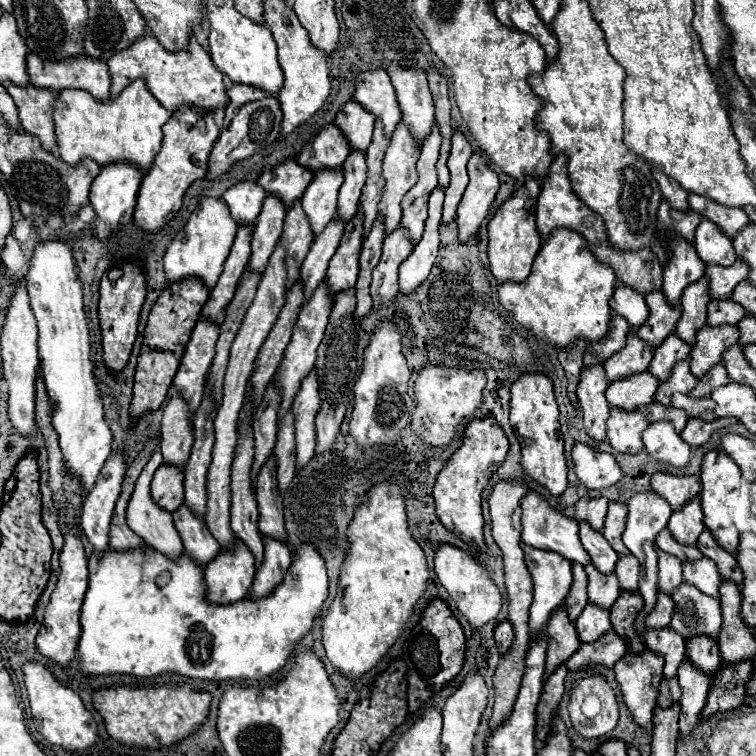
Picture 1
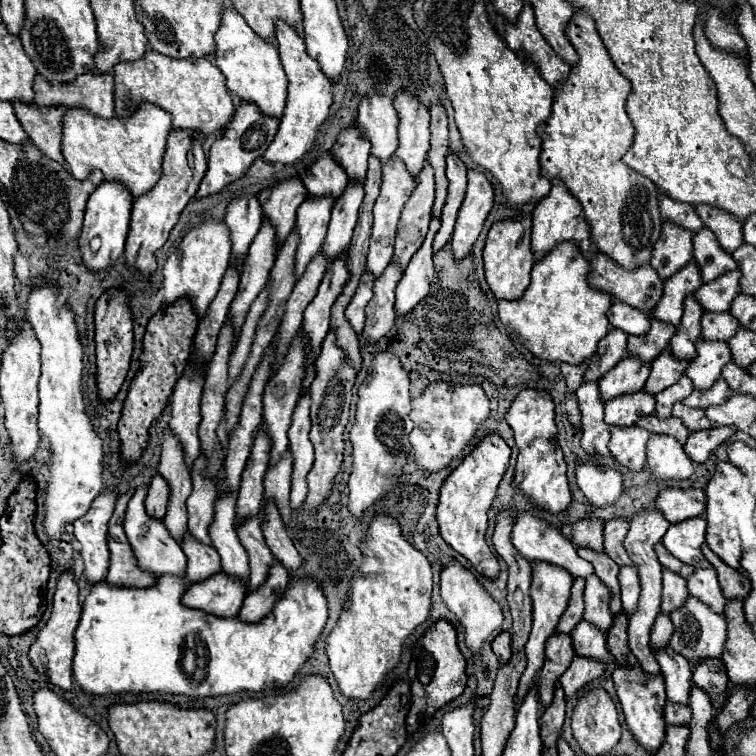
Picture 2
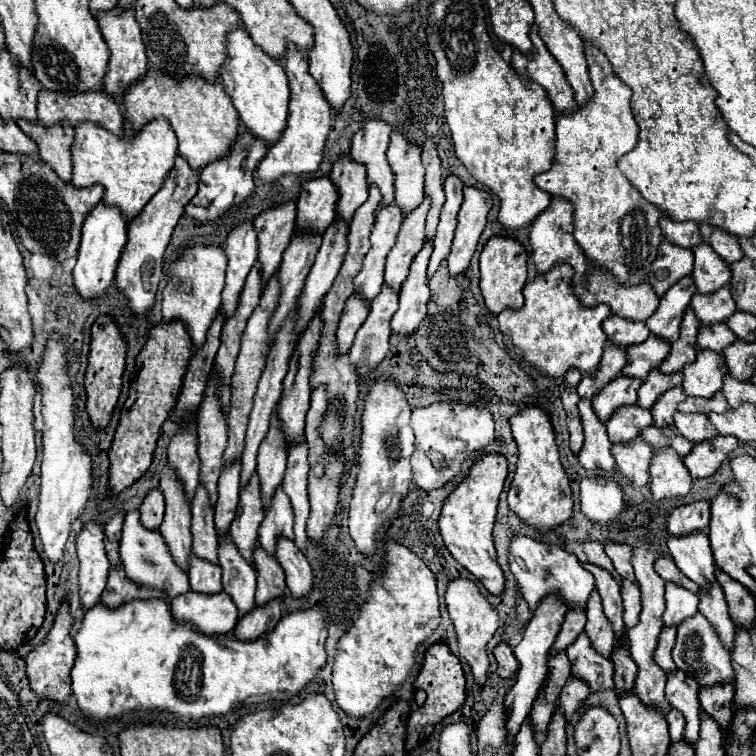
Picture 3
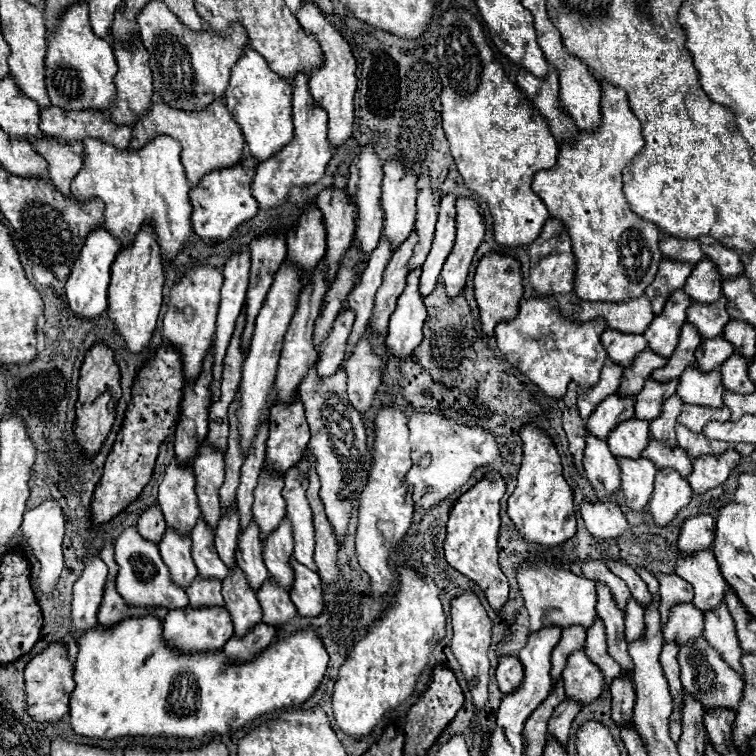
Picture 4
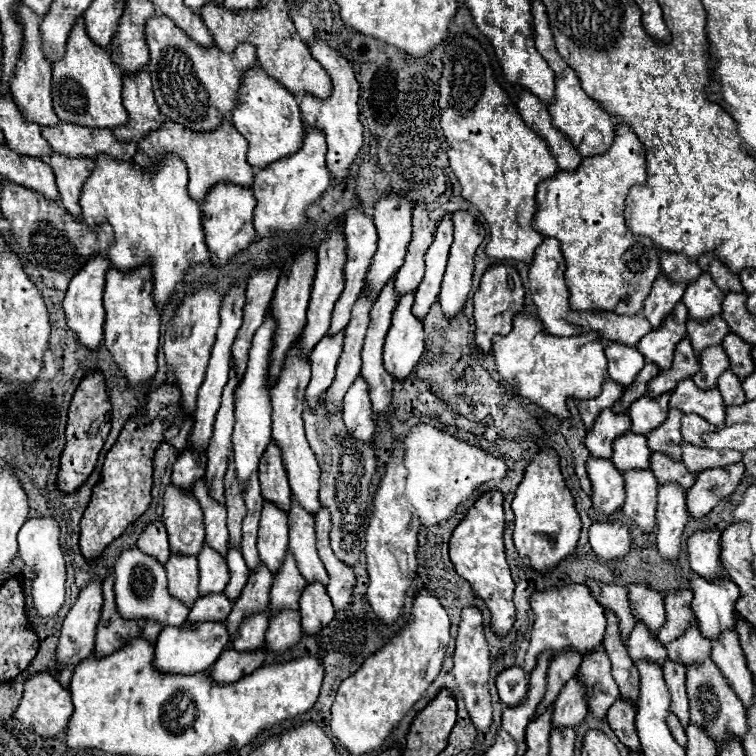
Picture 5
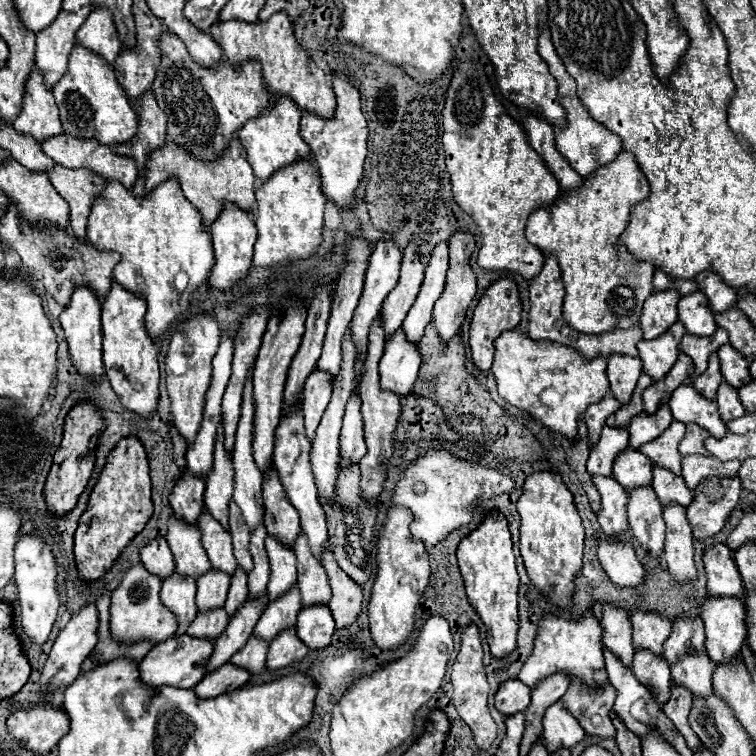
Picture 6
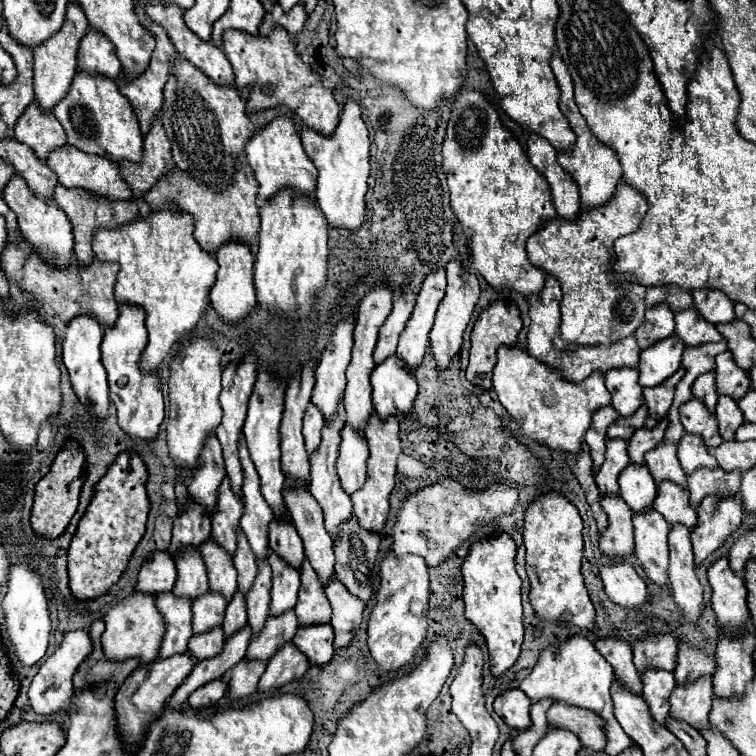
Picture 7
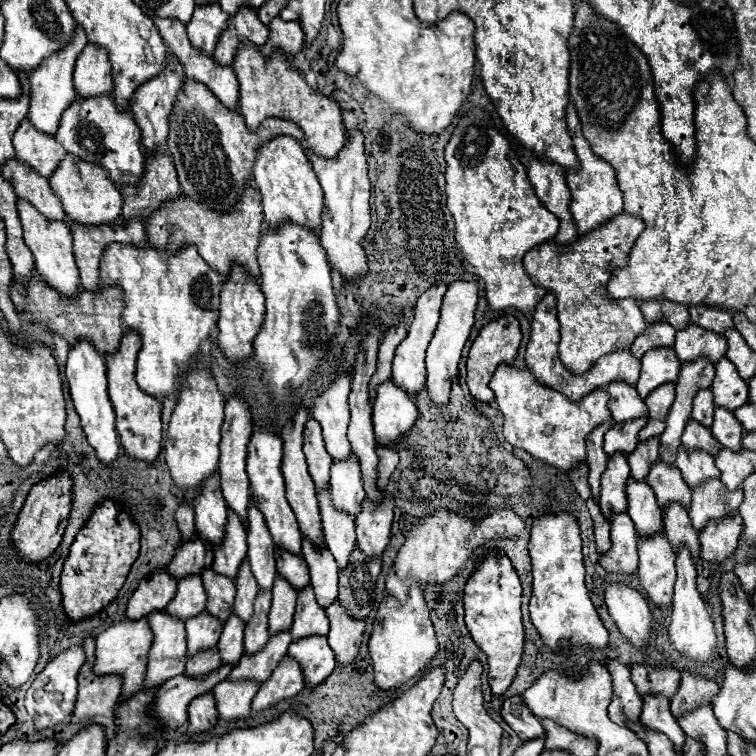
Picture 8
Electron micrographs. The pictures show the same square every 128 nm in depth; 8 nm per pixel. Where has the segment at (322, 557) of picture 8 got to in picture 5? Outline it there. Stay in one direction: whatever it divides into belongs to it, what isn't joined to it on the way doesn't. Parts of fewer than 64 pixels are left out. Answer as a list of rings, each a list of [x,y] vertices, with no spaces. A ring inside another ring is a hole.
[[[300,342],[292,346],[292,350],[286,356],[282,374],[278,378],[278,384],[274,390],[270,390],[270,400],[272,400],[272,438],[280,446],[280,454],[284,460],[284,468],[288,474],[288,484],[292,490],[292,496],[298,500],[298,504],[312,516],[318,514],[320,510],[320,500],[318,500],[318,476],[320,468],[316,462],[314,452],[308,446],[306,434],[304,434],[304,422],[302,422],[302,412],[304,412],[304,390],[310,380],[310,360],[304,360],[300,356]]]

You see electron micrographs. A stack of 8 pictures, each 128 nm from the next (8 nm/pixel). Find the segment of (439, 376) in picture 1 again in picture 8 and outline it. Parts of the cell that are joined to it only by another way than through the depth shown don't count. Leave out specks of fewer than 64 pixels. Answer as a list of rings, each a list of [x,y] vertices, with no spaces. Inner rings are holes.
[[[498,510],[492,516],[480,520],[480,522],[470,522],[464,520],[462,516],[454,512],[434,512],[420,520],[408,534],[408,540],[404,546],[398,550],[398,558],[386,578],[386,590],[390,596],[398,596],[400,604],[406,602],[408,590],[414,582],[418,582],[422,588],[426,586],[442,586],[450,582],[466,564],[466,560],[472,556],[472,552],[480,546],[484,546],[490,540],[498,538],[520,538],[522,532],[526,530],[524,522],[510,510]]]

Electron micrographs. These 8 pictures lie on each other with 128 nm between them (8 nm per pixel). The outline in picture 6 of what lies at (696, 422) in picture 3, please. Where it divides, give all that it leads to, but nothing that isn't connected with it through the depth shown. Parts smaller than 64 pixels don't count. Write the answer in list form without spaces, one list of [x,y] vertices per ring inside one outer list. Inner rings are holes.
[[[692,454],[682,460],[682,478],[690,490],[698,486],[708,476],[716,478],[734,478],[738,476],[740,470],[740,460],[730,460],[730,462],[720,462],[716,458]]]

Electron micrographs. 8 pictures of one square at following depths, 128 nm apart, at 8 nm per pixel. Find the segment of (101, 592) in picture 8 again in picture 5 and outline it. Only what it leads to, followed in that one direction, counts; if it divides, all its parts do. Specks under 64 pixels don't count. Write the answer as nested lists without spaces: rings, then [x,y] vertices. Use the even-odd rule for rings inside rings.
[[[164,384],[148,394],[144,414],[136,414],[124,426],[112,450],[106,454],[100,480],[92,490],[90,504],[80,520],[80,550],[82,556],[92,562],[104,554],[104,550],[120,538],[146,510],[152,500],[152,458],[160,442],[172,444],[176,452],[184,452],[192,430],[192,418],[186,418],[180,406],[180,392],[174,384]]]

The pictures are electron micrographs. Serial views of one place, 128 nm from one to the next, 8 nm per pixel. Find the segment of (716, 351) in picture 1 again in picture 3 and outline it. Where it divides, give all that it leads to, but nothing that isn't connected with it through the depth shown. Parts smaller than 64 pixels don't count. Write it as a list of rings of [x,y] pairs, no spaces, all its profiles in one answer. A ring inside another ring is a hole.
[[[702,350],[698,352],[698,358],[694,364],[684,366],[682,374],[684,374],[682,390],[686,396],[712,398],[716,392],[722,390],[722,382],[728,370],[722,354]]]

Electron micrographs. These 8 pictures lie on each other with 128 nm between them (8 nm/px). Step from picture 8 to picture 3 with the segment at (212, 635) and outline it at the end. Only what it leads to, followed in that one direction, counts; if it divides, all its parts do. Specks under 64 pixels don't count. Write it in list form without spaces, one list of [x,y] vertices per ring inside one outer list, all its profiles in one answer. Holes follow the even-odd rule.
[[[198,486],[196,496],[192,500],[192,552],[210,562],[218,564],[218,538],[214,530],[214,508],[208,502],[208,494],[202,486]]]

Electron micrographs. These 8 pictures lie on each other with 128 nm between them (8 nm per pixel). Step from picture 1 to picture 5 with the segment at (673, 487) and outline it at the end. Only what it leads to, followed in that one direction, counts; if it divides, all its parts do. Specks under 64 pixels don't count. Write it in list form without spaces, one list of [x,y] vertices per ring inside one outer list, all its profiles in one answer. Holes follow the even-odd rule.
[[[698,530],[688,538],[688,558],[694,572],[706,580],[720,580],[726,576],[720,564],[720,532]]]

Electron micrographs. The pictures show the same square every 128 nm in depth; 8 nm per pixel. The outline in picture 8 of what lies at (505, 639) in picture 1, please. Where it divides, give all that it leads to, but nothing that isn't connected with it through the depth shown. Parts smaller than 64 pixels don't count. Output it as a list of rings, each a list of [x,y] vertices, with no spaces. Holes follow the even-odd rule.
[[[512,696],[504,702],[502,718],[524,742],[530,738],[540,738],[544,734],[540,720],[530,712],[530,708],[524,704],[520,696]]]

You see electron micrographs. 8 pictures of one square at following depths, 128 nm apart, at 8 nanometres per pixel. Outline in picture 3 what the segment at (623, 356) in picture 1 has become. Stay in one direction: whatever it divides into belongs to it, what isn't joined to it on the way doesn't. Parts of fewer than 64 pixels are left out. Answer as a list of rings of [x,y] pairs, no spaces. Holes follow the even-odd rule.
[[[616,378],[608,386],[604,386],[602,394],[596,394],[592,400],[594,412],[598,414],[600,422],[608,422],[608,418],[614,416],[614,412],[620,406],[632,406],[638,400],[638,388],[642,386],[642,380],[636,378]]]

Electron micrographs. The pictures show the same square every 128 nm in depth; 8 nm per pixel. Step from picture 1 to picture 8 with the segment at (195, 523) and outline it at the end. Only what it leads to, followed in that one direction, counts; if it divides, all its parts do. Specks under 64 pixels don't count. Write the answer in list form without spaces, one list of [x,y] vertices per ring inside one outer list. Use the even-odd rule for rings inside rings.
[[[214,648],[214,650],[206,650],[202,654],[196,654],[194,658],[188,658],[186,674],[190,678],[202,678],[202,676],[218,670],[220,666],[222,666],[220,654],[218,654],[218,648]]]

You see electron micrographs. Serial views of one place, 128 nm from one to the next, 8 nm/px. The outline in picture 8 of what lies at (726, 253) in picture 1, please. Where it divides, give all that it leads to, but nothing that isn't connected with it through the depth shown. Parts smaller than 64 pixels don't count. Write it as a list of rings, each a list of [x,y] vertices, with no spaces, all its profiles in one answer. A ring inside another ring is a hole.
[[[688,324],[686,330],[676,332],[674,352],[680,362],[694,362],[704,356],[712,364],[716,364],[726,354],[726,338]]]

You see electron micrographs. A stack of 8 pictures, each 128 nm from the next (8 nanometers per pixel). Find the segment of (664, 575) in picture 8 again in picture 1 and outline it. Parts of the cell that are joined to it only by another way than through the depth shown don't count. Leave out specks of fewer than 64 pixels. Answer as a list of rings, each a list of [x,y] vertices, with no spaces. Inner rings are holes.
[[[610,410],[608,418],[608,442],[614,450],[622,454],[638,454],[644,450],[642,432],[648,428],[642,412],[624,412]]]

